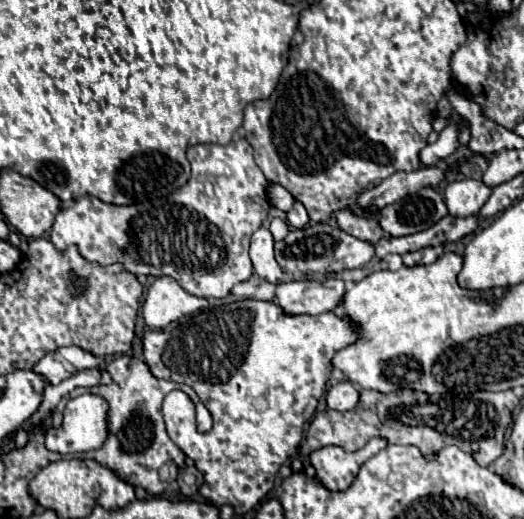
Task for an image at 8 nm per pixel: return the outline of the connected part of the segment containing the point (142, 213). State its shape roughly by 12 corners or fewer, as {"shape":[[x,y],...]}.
{"shape":[[247,139],[193,145],[157,205],[85,195],[59,251],[229,295],[271,209]]}

